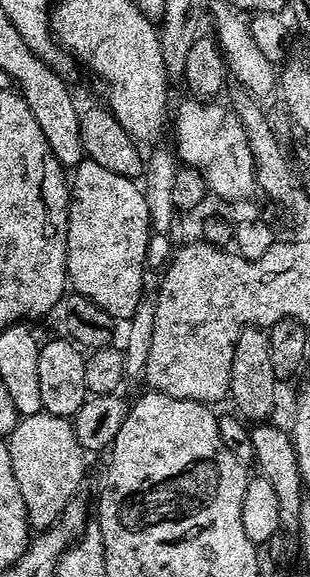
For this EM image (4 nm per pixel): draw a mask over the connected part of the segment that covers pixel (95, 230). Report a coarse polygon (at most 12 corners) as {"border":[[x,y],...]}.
{"border":[[71,171],[72,290],[128,321],[145,290],[145,192]]}

